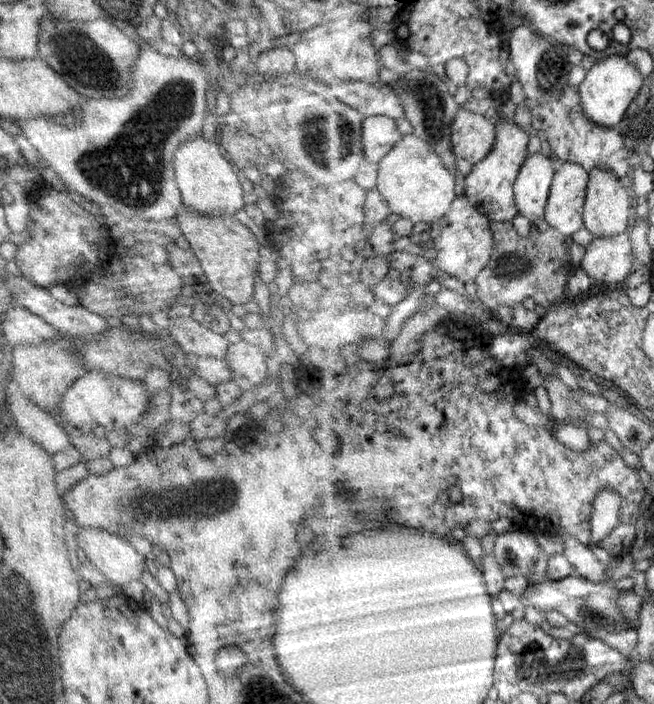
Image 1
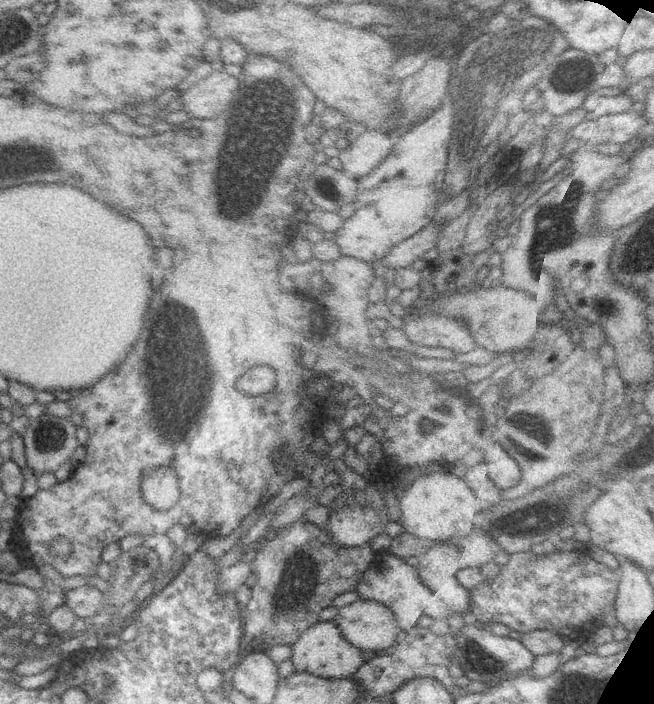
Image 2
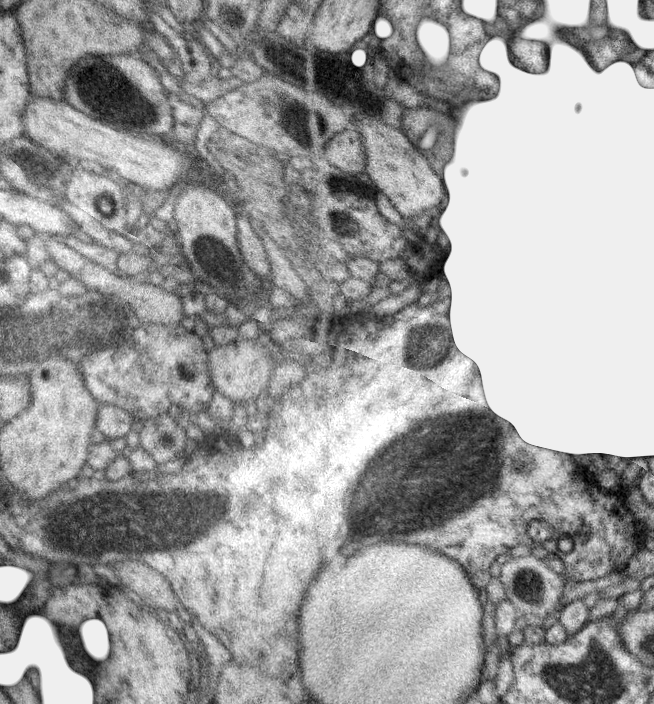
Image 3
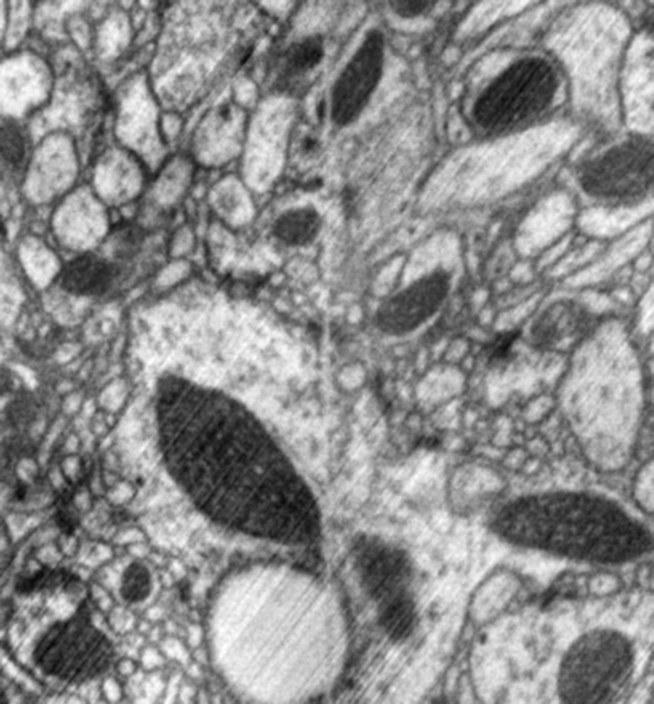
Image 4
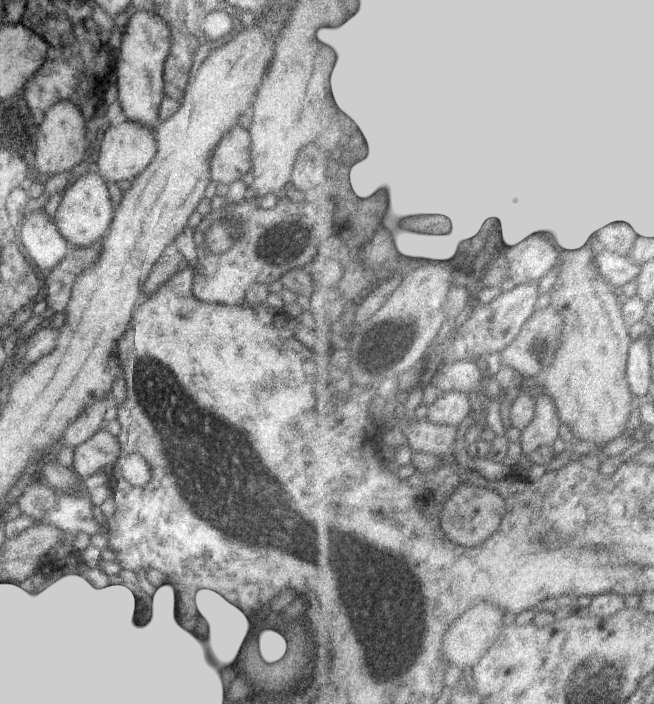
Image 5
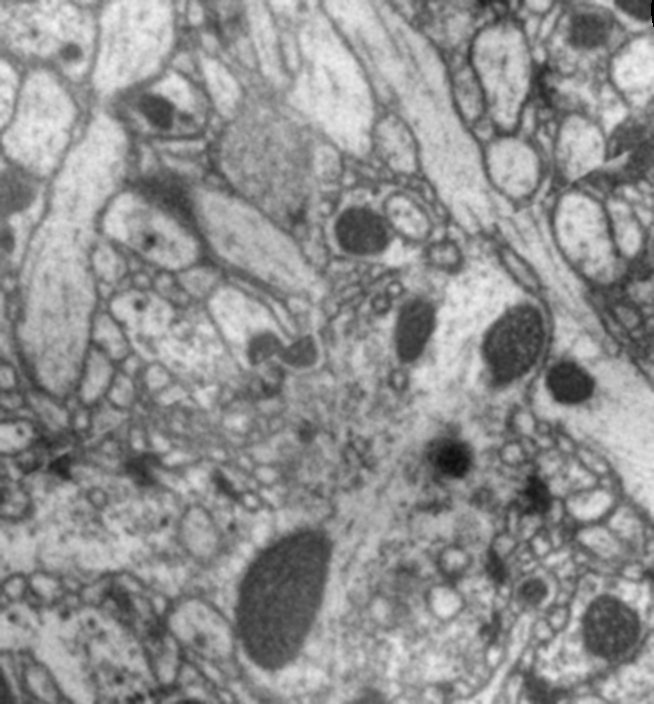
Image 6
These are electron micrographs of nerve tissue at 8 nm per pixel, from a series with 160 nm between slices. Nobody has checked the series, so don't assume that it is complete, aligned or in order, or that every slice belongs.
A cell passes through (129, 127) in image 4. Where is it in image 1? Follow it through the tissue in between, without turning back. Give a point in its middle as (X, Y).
(491, 185)

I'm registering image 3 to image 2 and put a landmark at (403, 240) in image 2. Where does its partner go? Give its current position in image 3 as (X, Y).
(183, 335)

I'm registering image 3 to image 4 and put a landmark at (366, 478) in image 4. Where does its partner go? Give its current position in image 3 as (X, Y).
(291, 486)

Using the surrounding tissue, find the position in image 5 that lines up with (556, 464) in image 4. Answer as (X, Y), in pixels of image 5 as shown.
(552, 480)

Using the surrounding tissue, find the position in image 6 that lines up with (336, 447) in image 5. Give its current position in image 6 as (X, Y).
(325, 424)

